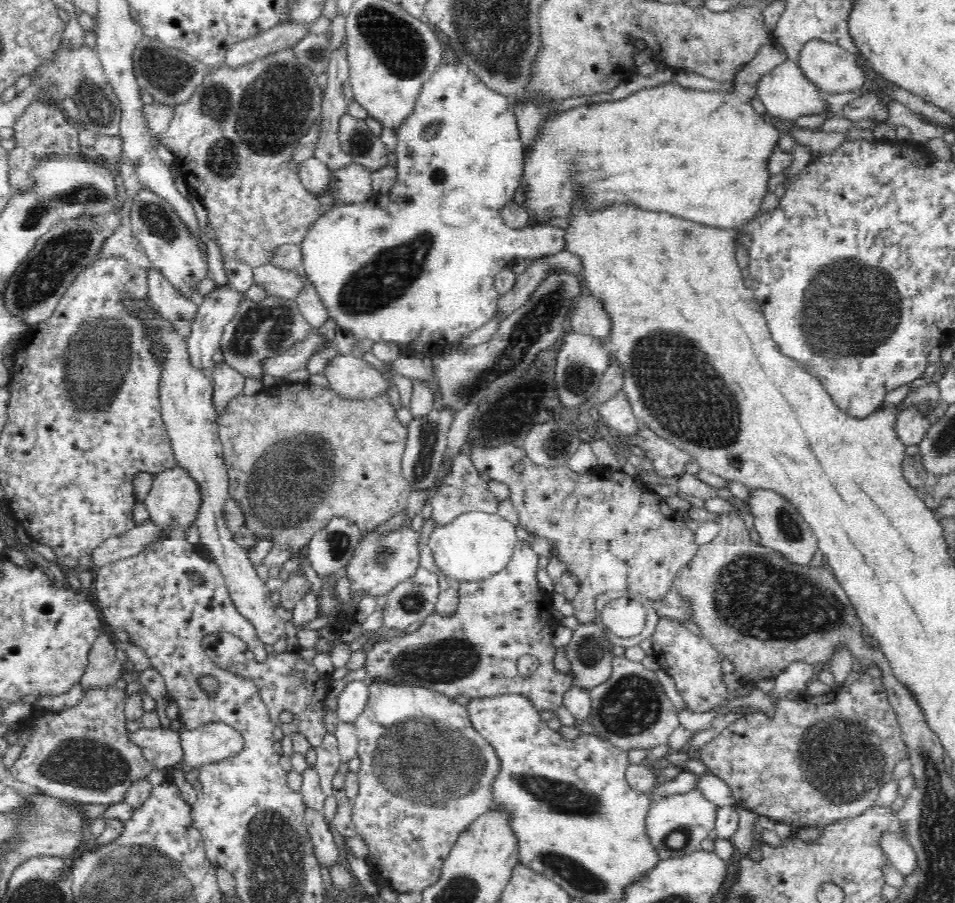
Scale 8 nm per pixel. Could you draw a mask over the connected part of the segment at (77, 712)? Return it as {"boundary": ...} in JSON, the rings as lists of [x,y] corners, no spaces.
{"boundary":[[[110,684],[106,688],[97,688],[96,686],[92,686],[92,688],[88,688],[88,690],[84,690],[84,696],[80,698],[80,702],[78,704],[74,704],[74,706],[70,706],[70,708],[64,708],[64,710],[56,710],[51,711],[47,710],[44,712],[44,716],[33,716],[31,713],[29,717],[18,719],[17,721],[11,723],[2,724],[2,736],[1,738],[8,743],[8,745],[14,746],[14,744],[18,744],[20,747],[18,758],[12,766],[10,766],[10,772],[16,780],[20,782],[24,782],[24,784],[30,784],[30,786],[36,786],[36,788],[40,788],[42,794],[52,794],[56,795],[58,798],[74,798],[74,800],[84,803],[84,804],[95,804],[95,805],[104,805],[108,806],[114,803],[121,802],[123,799],[125,792],[132,786],[134,782],[138,782],[138,780],[142,780],[142,778],[146,778],[148,774],[152,771],[152,764],[146,760],[146,757],[143,755],[143,751],[131,740],[131,736],[129,736],[130,732],[128,728],[126,728],[127,717],[125,716],[125,690],[120,690],[117,688],[115,684]]]}

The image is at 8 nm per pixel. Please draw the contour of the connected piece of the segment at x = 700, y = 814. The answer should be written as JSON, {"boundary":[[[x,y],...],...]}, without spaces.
{"boundary":[[[696,787],[685,793],[668,794],[652,800],[646,830],[661,859],[681,857],[702,849],[700,844],[716,828],[718,814],[719,807],[706,798],[700,787]]]}

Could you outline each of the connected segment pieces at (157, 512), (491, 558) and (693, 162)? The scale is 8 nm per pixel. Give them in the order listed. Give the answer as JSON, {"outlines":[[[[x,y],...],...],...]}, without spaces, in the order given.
{"outlines":[[[[177,464],[153,478],[152,488],[143,502],[149,512],[149,518],[156,524],[165,529],[184,529],[196,520],[202,505],[200,483]]],[[[464,511],[449,523],[436,525],[428,538],[428,546],[432,548],[434,558],[446,576],[460,583],[474,582],[506,566],[518,540],[516,529],[512,522],[498,515],[498,512]]],[[[673,81],[660,84],[660,86],[644,87],[621,100],[593,103],[592,106],[582,105],[578,108],[568,109],[562,114],[554,114],[552,118],[548,118],[546,124],[541,124],[536,144],[532,148],[525,149],[524,174],[522,174],[521,183],[522,187],[526,189],[526,205],[524,208],[538,223],[548,223],[556,217],[568,219],[570,200],[576,194],[576,190],[580,190],[578,188],[568,188],[568,178],[584,178],[584,182],[588,182],[588,186],[592,186],[592,190],[585,190],[589,209],[608,206],[608,202],[620,202],[620,204],[636,202],[639,208],[672,214],[716,229],[738,230],[741,227],[746,227],[748,222],[752,222],[758,216],[758,212],[762,208],[762,200],[768,192],[768,186],[770,186],[768,182],[770,182],[772,175],[770,169],[768,169],[768,160],[774,150],[777,149],[778,138],[780,138],[780,133],[776,130],[776,127],[772,123],[766,122],[762,115],[756,113],[752,104],[750,104],[750,100],[752,98],[744,98],[744,94],[736,94],[736,98],[732,98],[732,90],[730,92],[726,92],[726,90],[695,90],[694,88],[685,88]]]]}

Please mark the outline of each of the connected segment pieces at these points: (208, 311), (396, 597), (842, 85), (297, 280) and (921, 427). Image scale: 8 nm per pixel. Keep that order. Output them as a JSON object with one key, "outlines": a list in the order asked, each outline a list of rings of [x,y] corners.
{"outlines":[[[[215,284],[215,287],[204,293],[203,296],[196,301],[197,309],[193,314],[192,326],[190,326],[190,336],[188,336],[188,353],[190,353],[190,362],[196,367],[204,369],[212,369],[214,362],[212,356],[219,347],[220,338],[224,328],[232,322],[238,306],[242,304],[242,300],[246,298],[246,292],[236,289],[230,284]]],[[[420,566],[412,578],[400,582],[387,594],[386,598],[381,599],[382,626],[393,628],[393,632],[397,633],[408,631],[422,624],[429,614],[435,612],[436,598],[440,590],[446,590],[446,588],[439,587],[437,574],[428,572]]],[[[820,39],[809,40],[802,46],[797,62],[804,76],[826,94],[856,92],[866,84],[866,74],[860,67],[861,61],[857,60],[856,54],[836,43]]],[[[272,263],[253,270],[253,282],[262,286],[268,296],[296,299],[296,296],[311,284],[303,271],[289,270]]],[[[906,405],[899,410],[894,428],[900,440],[907,446],[919,444],[924,440],[930,426],[929,419],[924,419],[918,411],[918,406]]]]}

